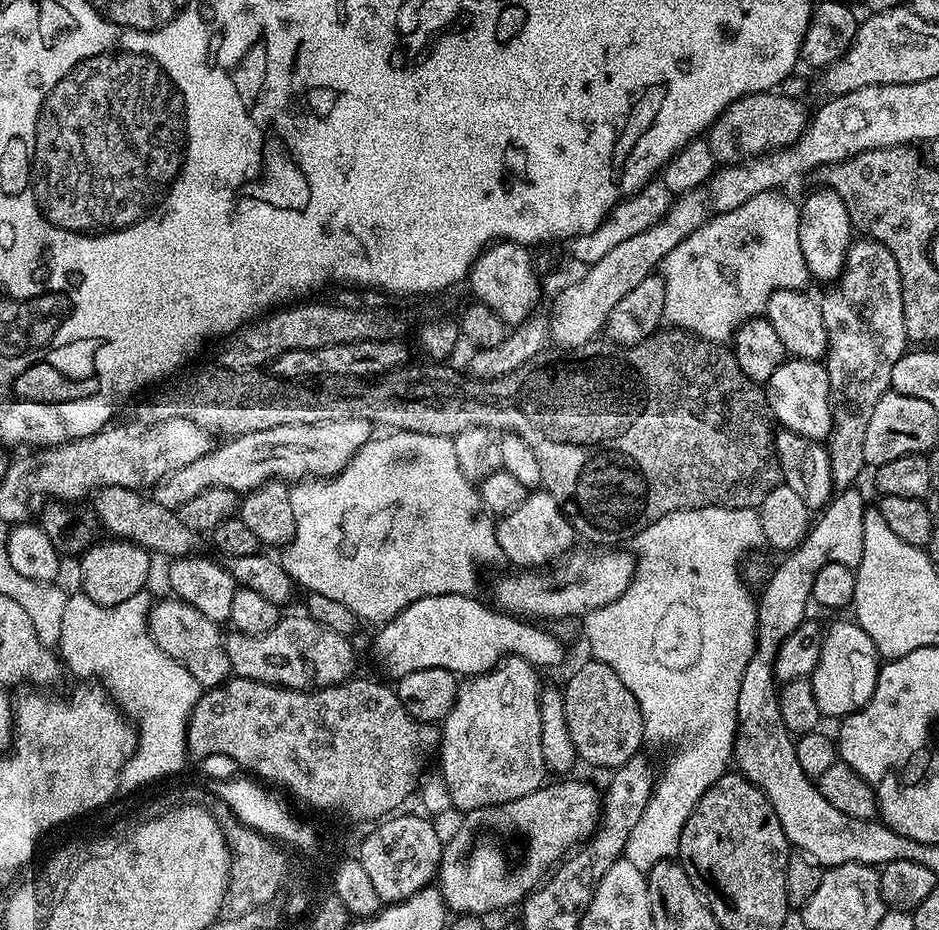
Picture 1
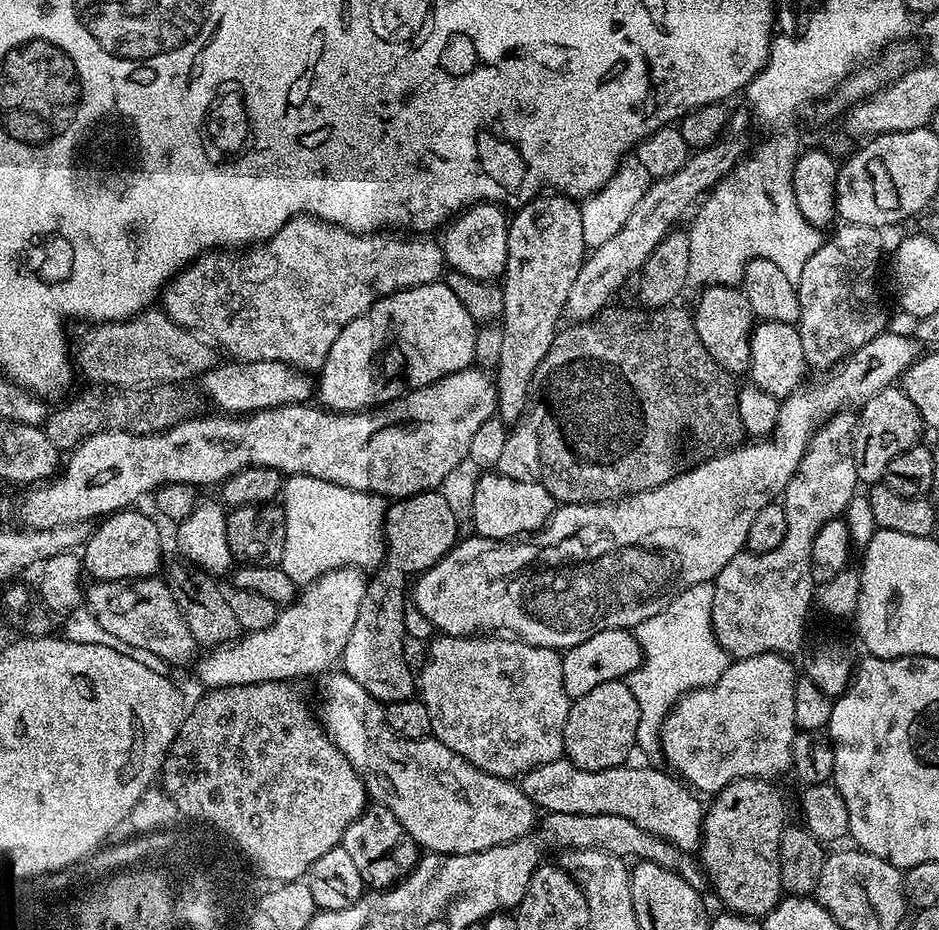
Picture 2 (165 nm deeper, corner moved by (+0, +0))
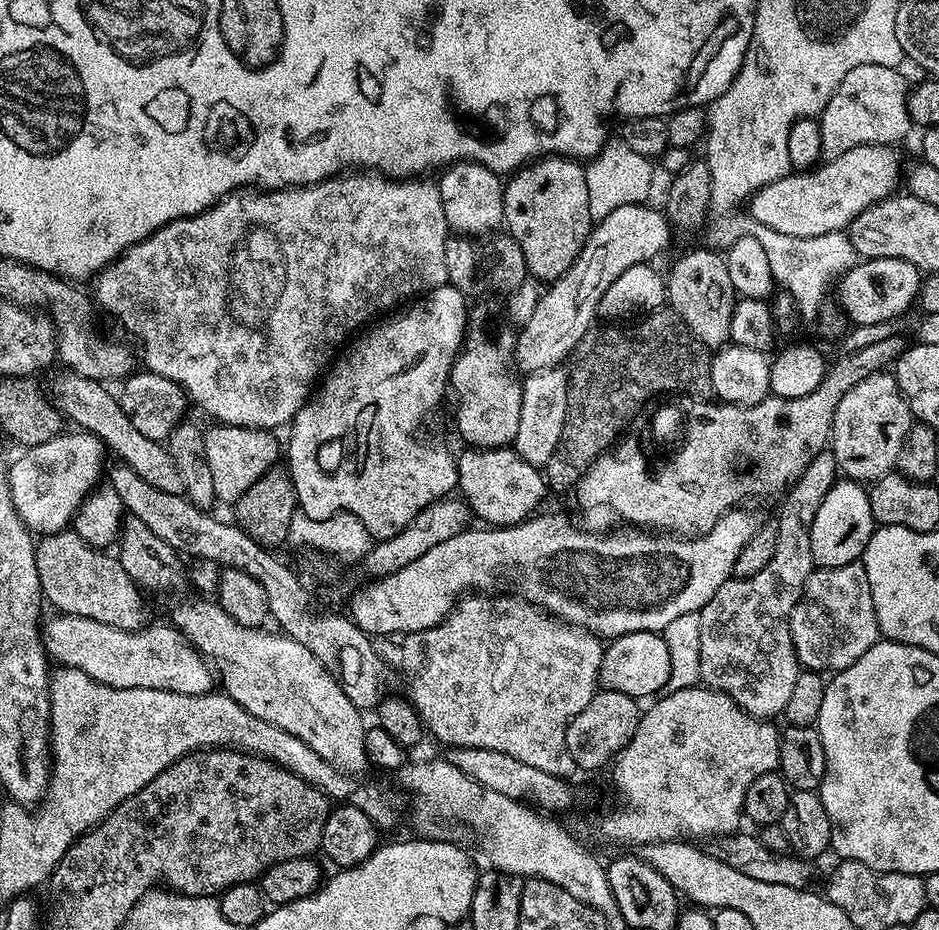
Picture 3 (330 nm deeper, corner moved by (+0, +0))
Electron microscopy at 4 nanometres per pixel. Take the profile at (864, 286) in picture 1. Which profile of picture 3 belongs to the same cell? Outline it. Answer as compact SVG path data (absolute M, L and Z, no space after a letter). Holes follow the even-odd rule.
M831 451L820 452L808 463L803 474L796 479L783 493L780 504L780 516L776 520L778 526L778 546L774 550L774 558L758 574L749 580L730 578L706 602L700 613L700 678L709 688L728 693L736 705L749 712L751 716L776 718L784 711L786 702L790 702L790 694L796 689L796 679L800 677L802 665L796 659L796 651L792 646L790 634L790 618L796 603L800 601L802 590L806 586L806 578L814 571L812 551L810 550L810 530L814 522L814 514L818 506L822 506L822 498L838 479L836 457Z

